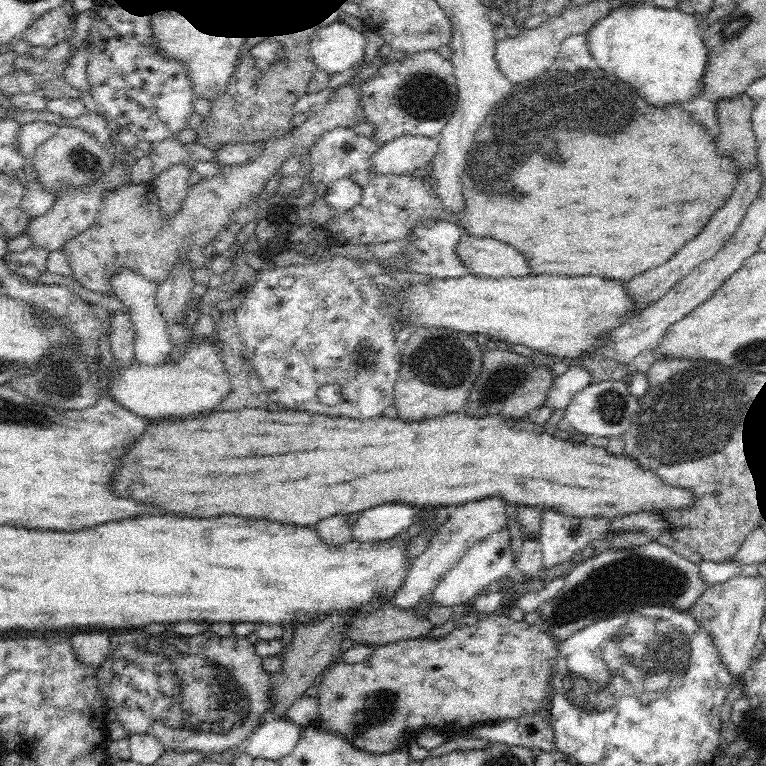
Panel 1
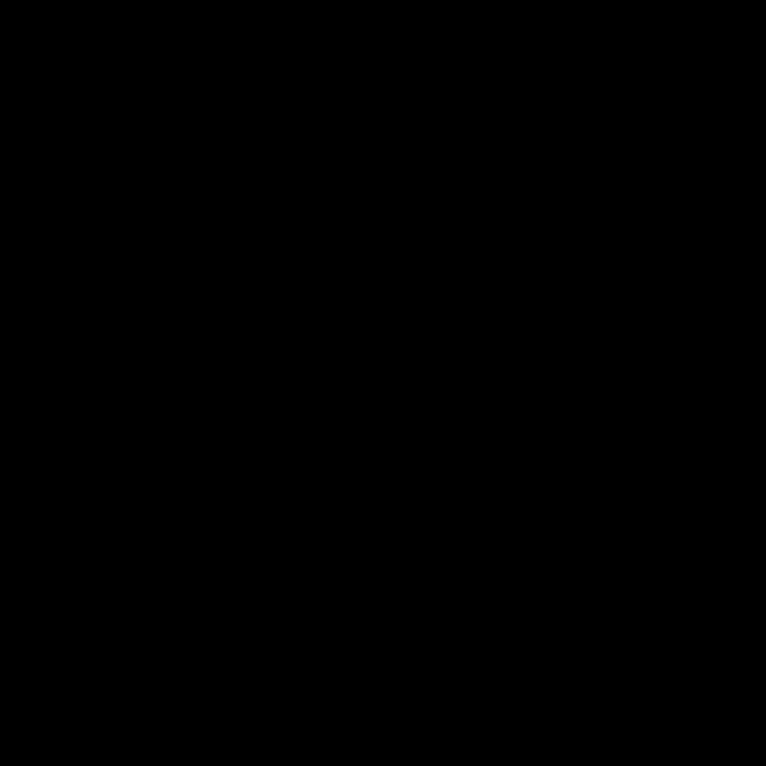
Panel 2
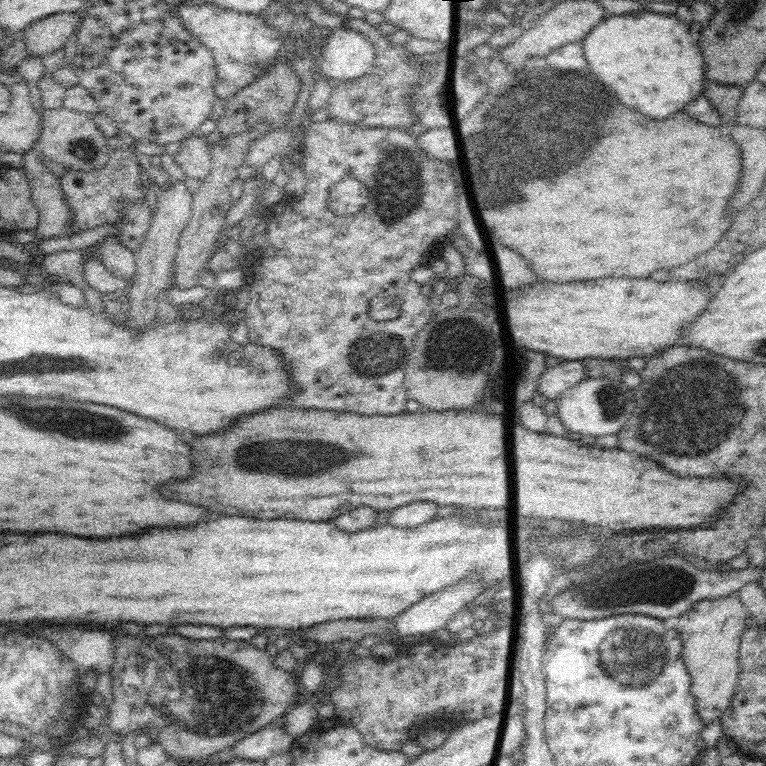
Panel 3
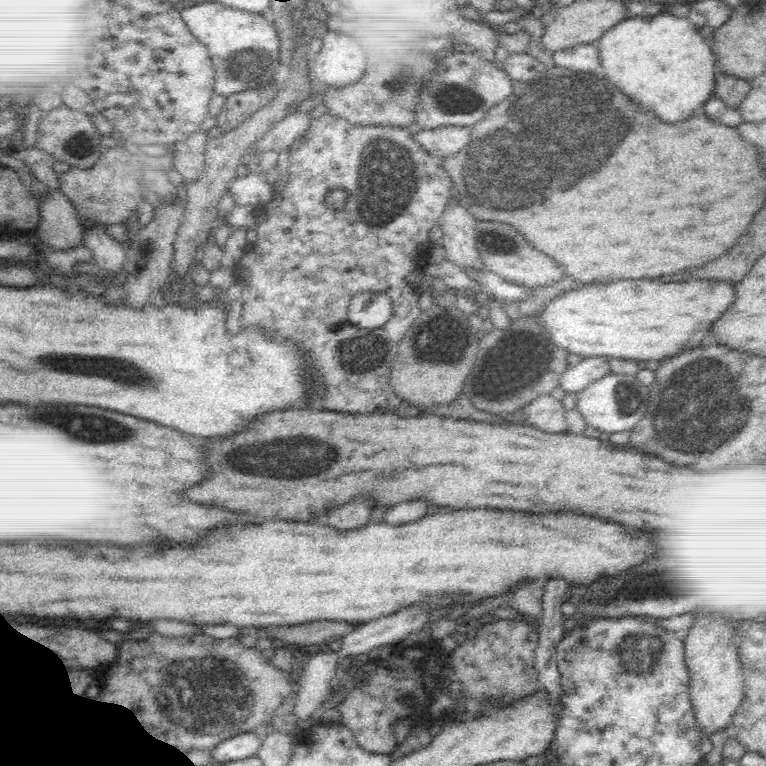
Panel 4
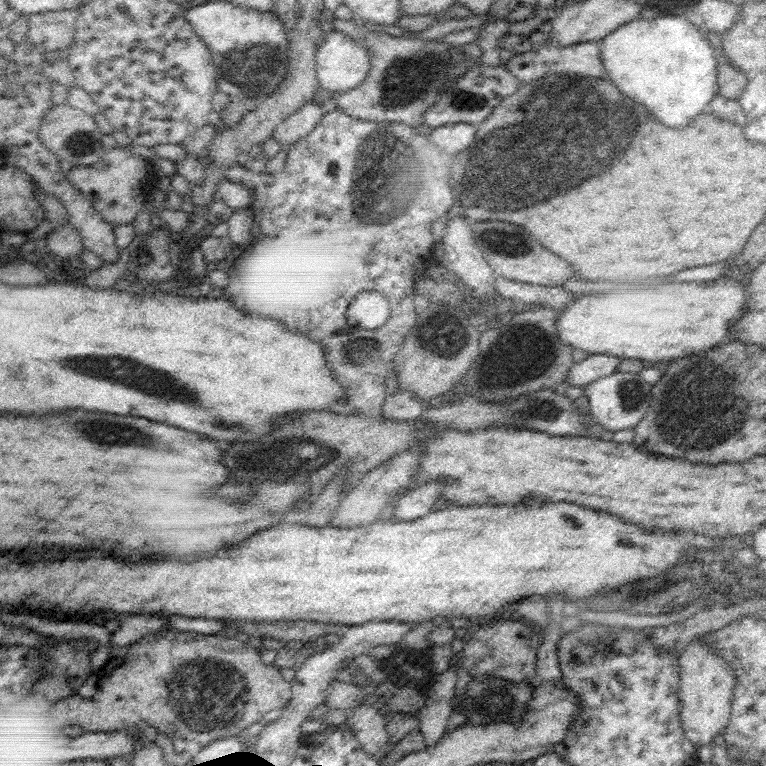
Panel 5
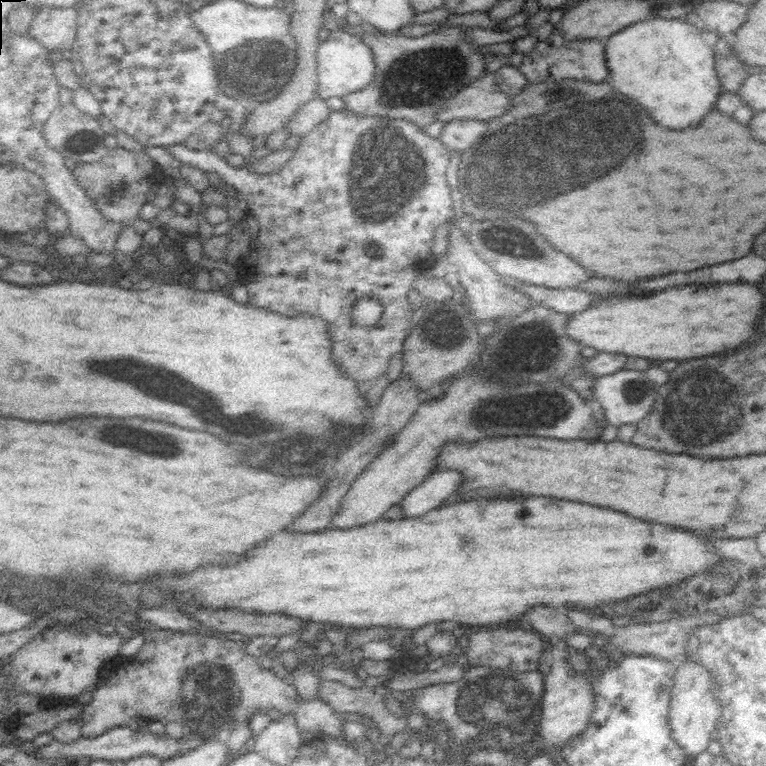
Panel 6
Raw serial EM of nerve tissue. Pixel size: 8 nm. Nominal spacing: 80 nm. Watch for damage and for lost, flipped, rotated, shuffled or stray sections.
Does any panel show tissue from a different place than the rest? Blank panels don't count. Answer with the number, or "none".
none

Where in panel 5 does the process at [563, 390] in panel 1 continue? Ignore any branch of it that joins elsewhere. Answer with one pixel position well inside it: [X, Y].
[583, 374]

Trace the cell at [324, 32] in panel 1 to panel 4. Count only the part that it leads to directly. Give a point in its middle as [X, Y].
[341, 61]

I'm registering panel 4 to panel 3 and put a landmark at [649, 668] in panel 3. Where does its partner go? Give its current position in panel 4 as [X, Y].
[661, 667]

